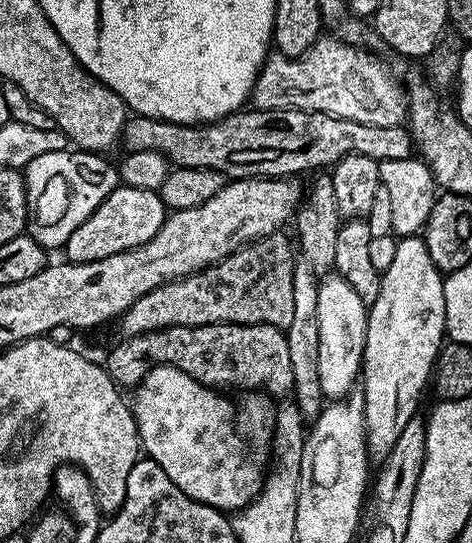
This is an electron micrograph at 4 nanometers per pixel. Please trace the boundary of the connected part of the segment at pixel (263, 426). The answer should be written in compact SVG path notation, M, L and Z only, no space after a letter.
M154 366L144 376L144 380L133 387L132 394L134 394L134 403L132 403L134 423L138 425L138 437L145 457L150 458L156 464L160 464L160 468L164 468L164 472L168 472L168 480L172 480L172 484L176 484L176 488L180 488L180 492L184 492L184 496L188 496L205 506L210 506L214 510L237 512L245 509L261 493L264 481L264 471L262 472L262 469L266 466L266 460L268 464L268 447L271 445L272 431L272 403L270 404L271 399L265 393L247 393L245 396L239 397L242 399L239 400L238 407L234 407L226 399L227 395L225 393L200 384L180 368L175 366Z

